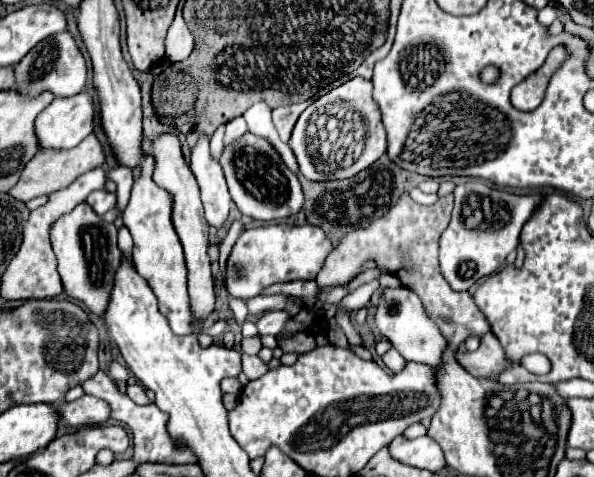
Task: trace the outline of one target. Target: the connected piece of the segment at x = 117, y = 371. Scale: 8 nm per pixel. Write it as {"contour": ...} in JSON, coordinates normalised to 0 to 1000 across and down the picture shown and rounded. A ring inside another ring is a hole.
{"contour":[[[190,757],[184,767],[184,784],[187,792],[197,799],[210,799],[214,801],[217,792],[217,778],[215,774],[204,765],[199,759]]]}

